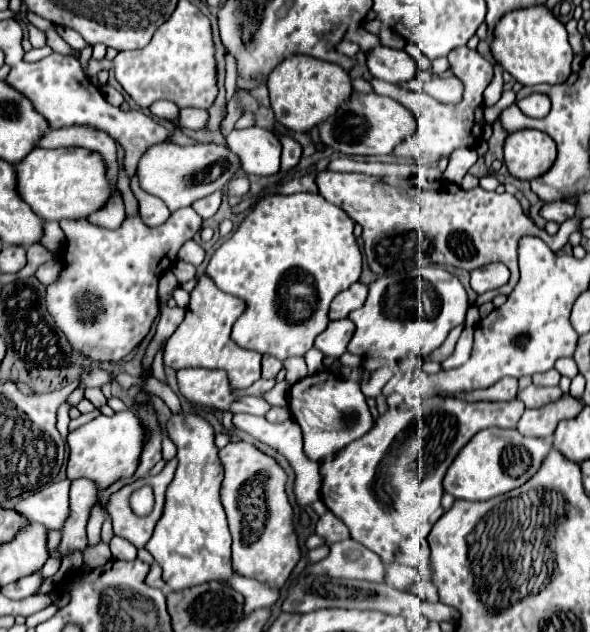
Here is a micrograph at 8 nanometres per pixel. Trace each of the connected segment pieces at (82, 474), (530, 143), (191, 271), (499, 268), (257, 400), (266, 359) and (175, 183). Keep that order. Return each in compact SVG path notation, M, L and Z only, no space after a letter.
M131 410L117 412L111 418L99 414L91 422L69 432L67 436L67 444L69 444L67 478L69 480L89 478L89 480L95 480L99 488L105 488L107 484L113 484L119 478L133 476L139 464L143 436L145 436L143 426L139 424L139 418Z
M519 130L505 138L505 164L511 176L535 180L555 162L555 142L539 130Z
M179 260L171 270L173 270L173 274L177 276L177 280L179 280L181 284L187 282L187 280L191 280L191 278L195 276L195 268L193 268L191 264L187 264L187 262L181 262L181 260Z
M489 264L487 268L477 268L471 272L471 288L477 294L499 290L509 282L509 268L505 264Z
M244 396L236 399L231 404L231 412L236 413L247 413L257 414L257 416L265 416L269 412L269 404L265 400L261 400L261 397L255 396Z
M263 356L263 378L275 378L279 374L279 360L275 360L273 356Z
M161 142L151 146L139 160L137 172L141 188L157 198L161 198L171 212L191 206L191 202L221 190L235 172L241 170L241 160L231 148L221 144L195 144L195 146L179 146L175 142Z

